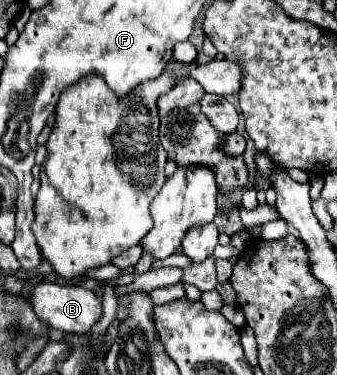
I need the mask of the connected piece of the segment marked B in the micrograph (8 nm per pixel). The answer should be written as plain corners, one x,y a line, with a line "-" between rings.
41,282
29,292
27,302
31,304
35,316
43,324
63,330
63,332
87,334
91,330
91,326
101,318
101,300
95,296
95,292
85,290
81,286
73,286
73,284
61,286
55,282

